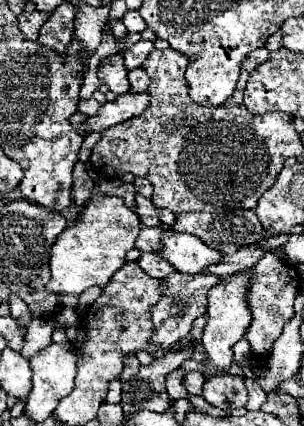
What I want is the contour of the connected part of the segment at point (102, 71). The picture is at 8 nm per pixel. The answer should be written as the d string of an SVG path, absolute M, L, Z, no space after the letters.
M114 54L108 60L104 58L104 62L100 62L98 78L104 86L108 86L108 90L112 90L118 96L130 90L128 70L124 68L124 58L120 54Z

